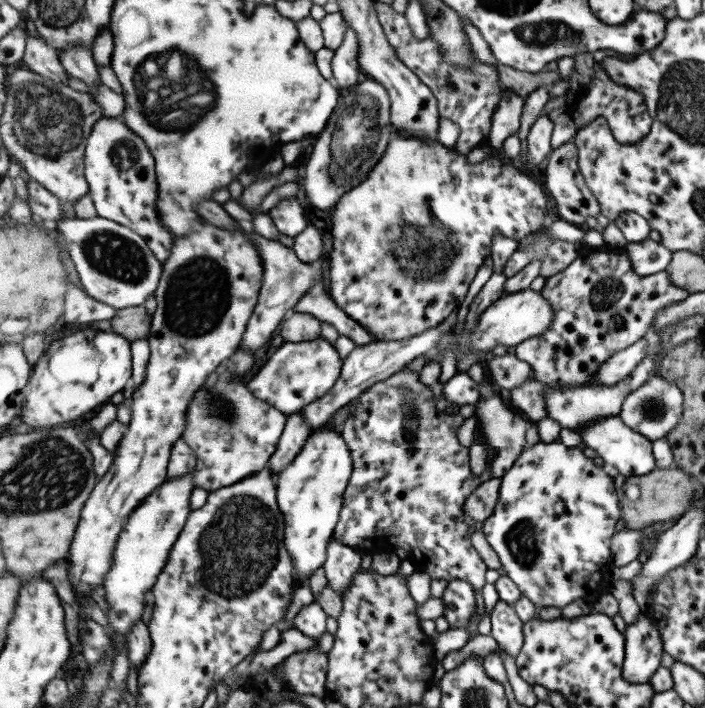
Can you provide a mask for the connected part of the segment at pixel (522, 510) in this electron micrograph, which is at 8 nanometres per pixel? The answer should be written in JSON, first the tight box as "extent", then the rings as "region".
{"extent":[482,442,621,609],"region":[[[561,442],[539,443],[535,446],[527,447],[522,456],[515,462],[515,465],[507,475],[502,478],[501,494],[499,504],[492,516],[484,522],[482,531],[486,535],[487,541],[495,549],[502,562],[502,569],[509,575],[521,590],[522,595],[529,598],[535,605],[540,607],[556,607],[559,609],[569,606],[573,600],[583,598],[585,594],[589,594],[589,590],[599,588],[599,582],[605,580],[605,576],[609,574],[609,562],[611,562],[612,542],[617,530],[617,522],[621,520],[621,504],[619,504],[619,494],[617,494],[617,480],[605,472],[605,468],[597,466],[593,458],[583,454],[583,446],[573,447],[567,446]]]}

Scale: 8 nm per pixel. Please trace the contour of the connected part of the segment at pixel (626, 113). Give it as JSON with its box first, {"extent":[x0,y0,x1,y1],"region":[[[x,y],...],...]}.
{"extent":[568,61,653,144],"region":[[[602,61],[597,62],[595,68],[593,82],[587,88],[585,95],[568,105],[569,114],[575,118],[578,131],[583,126],[589,126],[595,118],[603,116],[610,124],[612,133],[619,142],[631,144],[643,140],[653,127],[653,118],[650,116],[645,97],[640,92],[626,86],[626,84],[615,82],[608,76]]]}

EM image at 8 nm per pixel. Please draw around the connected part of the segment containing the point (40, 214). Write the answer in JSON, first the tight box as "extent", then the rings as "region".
{"extent":[26,178,63,223],"region":[[[29,178],[26,182],[26,188],[28,191],[28,204],[34,217],[37,216],[41,220],[50,223],[60,220],[63,201],[58,196],[55,196],[35,179]]]}

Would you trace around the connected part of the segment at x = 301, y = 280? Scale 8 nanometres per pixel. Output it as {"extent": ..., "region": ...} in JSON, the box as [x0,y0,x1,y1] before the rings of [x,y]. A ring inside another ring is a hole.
{"extent":[241,231,327,353],"region":[[[256,231],[248,233],[259,245],[263,264],[266,266],[258,305],[255,307],[253,316],[250,318],[241,346],[246,351],[251,350],[248,353],[253,353],[255,350],[263,348],[271,340],[273,332],[279,326],[282,326],[281,323],[294,310],[301,298],[307,294],[307,291],[311,290],[324,277],[327,277],[327,268],[325,264],[321,264],[320,267],[314,267],[309,263],[301,261],[292,248],[284,246],[279,241],[269,240]]]}

